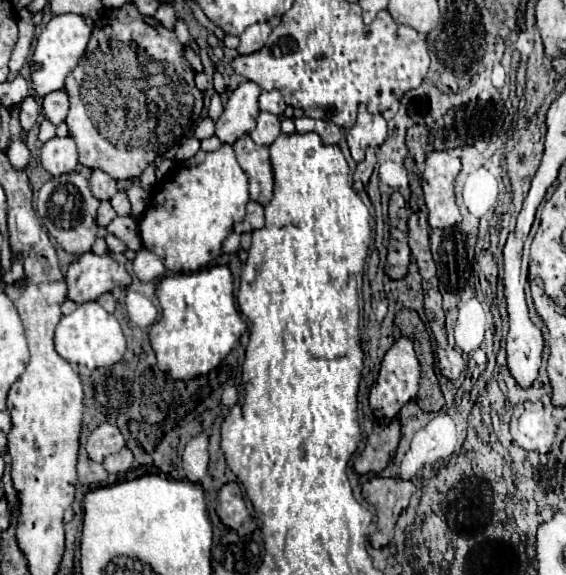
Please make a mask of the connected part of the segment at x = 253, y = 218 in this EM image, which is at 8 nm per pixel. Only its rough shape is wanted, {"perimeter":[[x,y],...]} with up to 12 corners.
{"perimeter":[[250,200],[246,216],[240,224],[234,224],[234,232],[264,228],[264,208]]}

